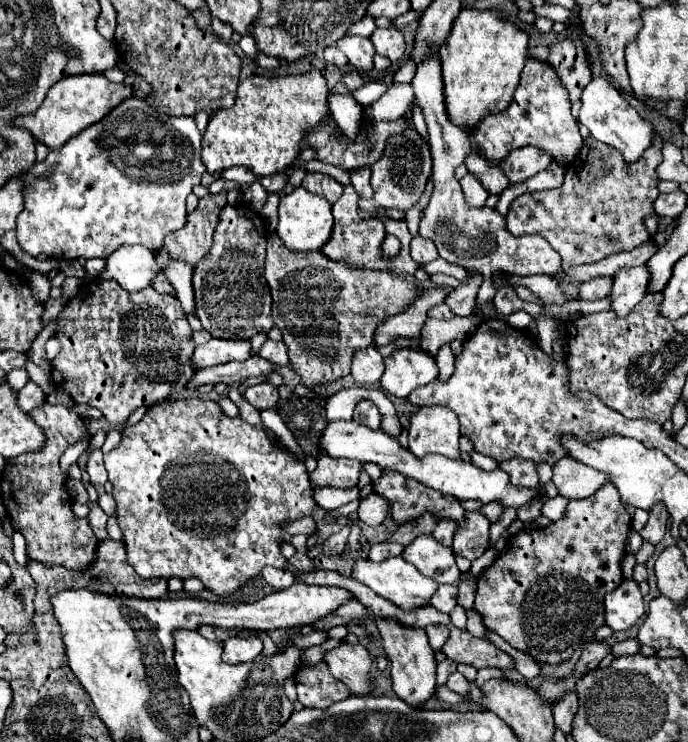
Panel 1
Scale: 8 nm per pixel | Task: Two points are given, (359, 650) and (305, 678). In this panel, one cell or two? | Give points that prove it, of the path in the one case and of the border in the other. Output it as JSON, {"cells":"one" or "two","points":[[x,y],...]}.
{"cells":"two","points":[[323,662],[325,666],[328,666],[329,672],[348,687],[351,694]]}

